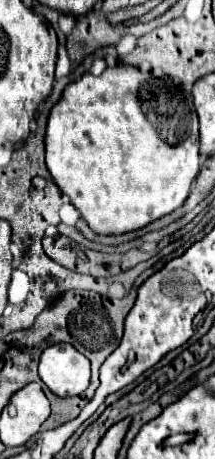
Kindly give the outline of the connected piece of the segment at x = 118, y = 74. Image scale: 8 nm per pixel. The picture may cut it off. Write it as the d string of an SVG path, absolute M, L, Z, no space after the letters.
M131 65L109 67L99 77L85 73L79 81L73 81L65 87L59 103L53 105L53 109L49 113L47 133L45 133L45 159L47 159L47 169L49 169L55 185L77 207L77 211L87 221L91 231L95 231L99 235L119 235L119 233L141 229L141 227L149 225L151 221L155 221L163 215L169 215L171 211L181 207L189 195L189 187L191 187L195 175L199 173L199 123L197 123L197 113L193 109L193 99L181 87L175 87L173 83L145 75L137 67L131 67Z

